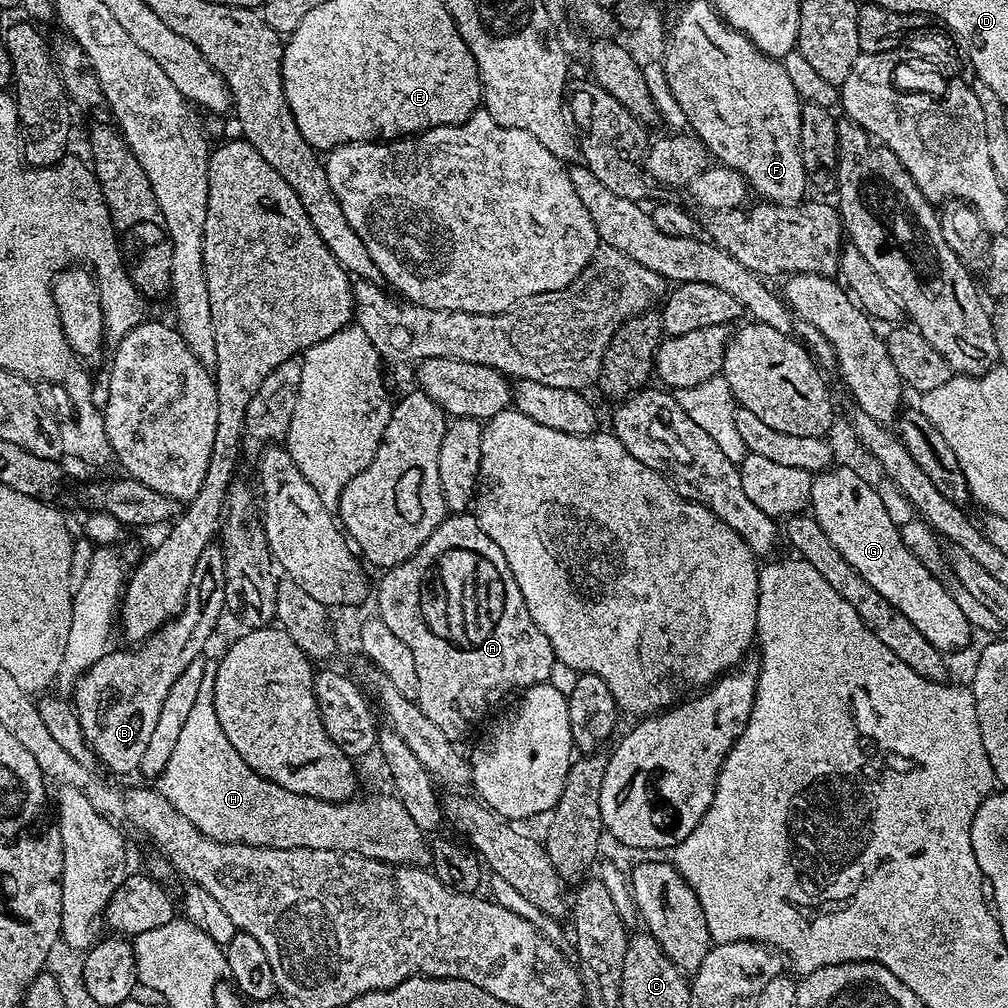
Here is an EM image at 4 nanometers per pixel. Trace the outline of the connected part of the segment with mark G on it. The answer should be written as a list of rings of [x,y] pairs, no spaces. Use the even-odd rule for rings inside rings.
[[[833,466],[813,479],[810,512],[815,516],[818,526],[822,526],[826,538],[834,542],[838,554],[842,554],[842,558],[846,558],[846,562],[850,562],[850,566],[854,566],[854,570],[858,570],[858,574],[862,574],[862,578],[866,578],[866,582],[870,582],[870,586],[874,586],[874,590],[878,590],[878,594],[882,594],[882,598],[886,598],[886,602],[890,602],[894,610],[905,615],[931,646],[943,654],[949,654],[971,642],[972,624],[968,621],[971,620],[969,613],[963,612],[950,593],[940,586],[938,578],[930,574],[922,562],[906,548],[900,537],[900,528],[886,514],[877,489],[858,478],[850,466]]]

